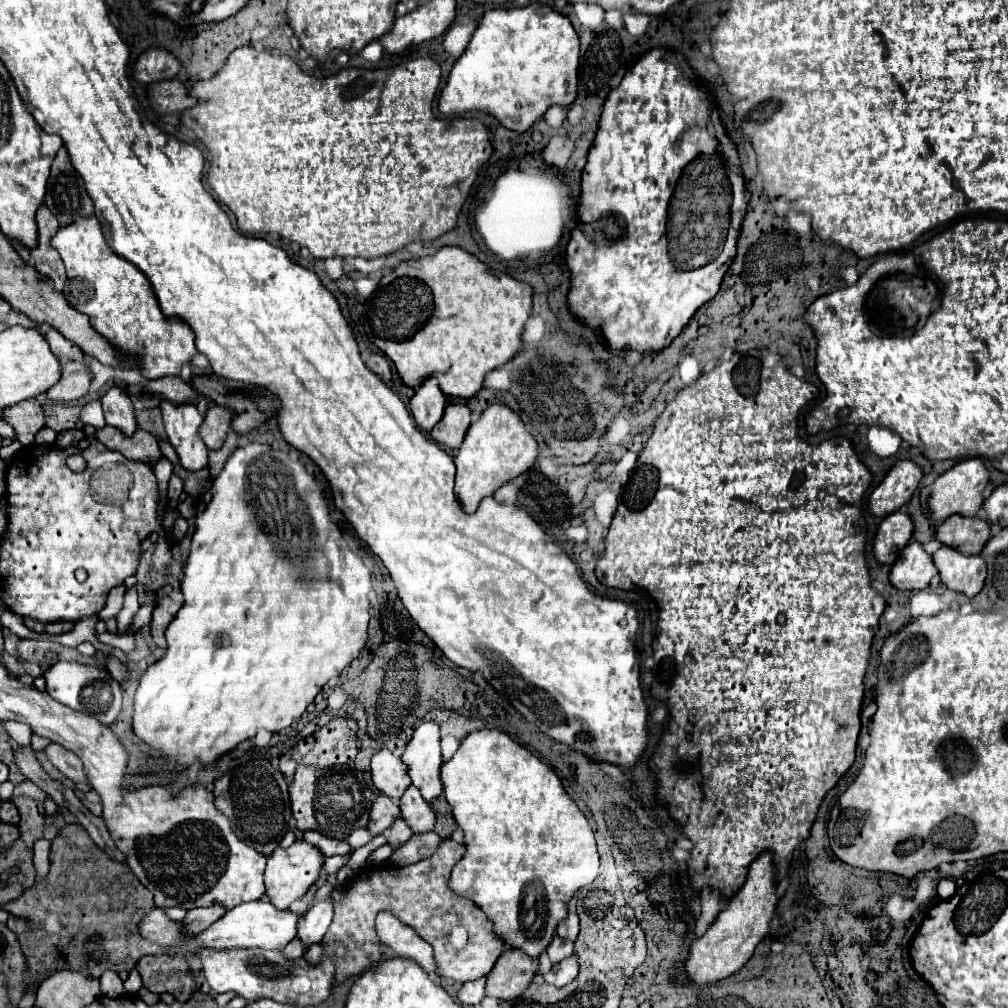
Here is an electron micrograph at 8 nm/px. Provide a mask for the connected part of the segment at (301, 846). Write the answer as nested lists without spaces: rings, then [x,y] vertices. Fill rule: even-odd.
[[[297,840],[289,848],[277,848],[267,858],[267,870],[265,870],[265,888],[267,888],[267,896],[271,898],[271,902],[283,910],[291,902],[299,900],[309,890],[309,886],[315,884],[315,880],[319,878],[323,862],[325,862],[325,856],[313,844],[305,840]]]

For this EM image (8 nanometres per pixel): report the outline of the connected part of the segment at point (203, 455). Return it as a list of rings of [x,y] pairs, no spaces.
[[[161,402],[167,438],[179,454],[185,470],[201,470],[207,466],[207,446],[199,436],[203,414],[191,402]]]

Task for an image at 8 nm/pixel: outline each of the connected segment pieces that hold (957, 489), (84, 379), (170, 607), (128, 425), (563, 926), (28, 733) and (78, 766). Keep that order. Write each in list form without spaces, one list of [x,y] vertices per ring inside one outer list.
[[[979,458],[963,460],[963,462],[957,462],[945,474],[941,474],[931,486],[921,490],[921,504],[925,510],[931,512],[935,522],[943,522],[945,518],[949,518],[953,514],[975,516],[985,502],[983,490],[987,488],[987,484],[989,484],[989,472],[987,472],[985,464]]]
[[[63,362],[61,380],[47,390],[47,398],[55,402],[71,402],[89,392],[93,372],[85,362]]]
[[[165,596],[165,598],[161,598],[157,602],[157,606],[153,610],[153,620],[151,620],[151,636],[153,636],[153,642],[159,648],[167,646],[165,630],[171,624],[171,620],[175,618],[175,614],[179,612],[181,606],[183,606],[181,600],[179,598],[171,598],[171,596]]]
[[[113,386],[105,392],[101,402],[103,402],[103,412],[105,412],[107,424],[123,430],[125,436],[131,436],[137,428],[137,422],[133,416],[133,404],[131,404],[129,396],[125,392],[121,392],[121,388]]]
[[[571,898],[567,902],[567,918],[563,922],[559,922],[557,926],[557,934],[563,934],[563,938],[569,938],[569,940],[575,940],[577,938],[577,932],[579,932],[579,916],[575,912],[575,898]]]
[[[5,722],[5,730],[9,732],[9,736],[11,736],[19,746],[29,746],[29,744],[31,744],[33,730],[27,728],[25,724],[19,724],[19,722]]]
[[[49,744],[45,748],[45,754],[47,758],[53,762],[53,766],[65,774],[69,780],[73,780],[75,784],[81,784],[81,786],[89,786],[89,778],[85,774],[85,768],[83,768],[83,762],[71,752],[71,750],[65,750],[63,746],[59,744]]]

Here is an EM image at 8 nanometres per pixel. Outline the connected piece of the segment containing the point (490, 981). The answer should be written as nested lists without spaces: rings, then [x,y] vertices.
[[[509,948],[499,956],[491,974],[487,974],[487,996],[507,1000],[521,996],[533,982],[539,958],[529,958],[523,950]]]

